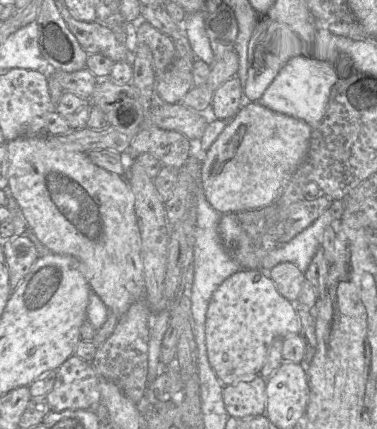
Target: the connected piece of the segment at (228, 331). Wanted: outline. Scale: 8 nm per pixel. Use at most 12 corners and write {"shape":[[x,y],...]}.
{"shape":[[261,269],[213,293],[208,359],[223,385],[257,375],[296,303]]}

